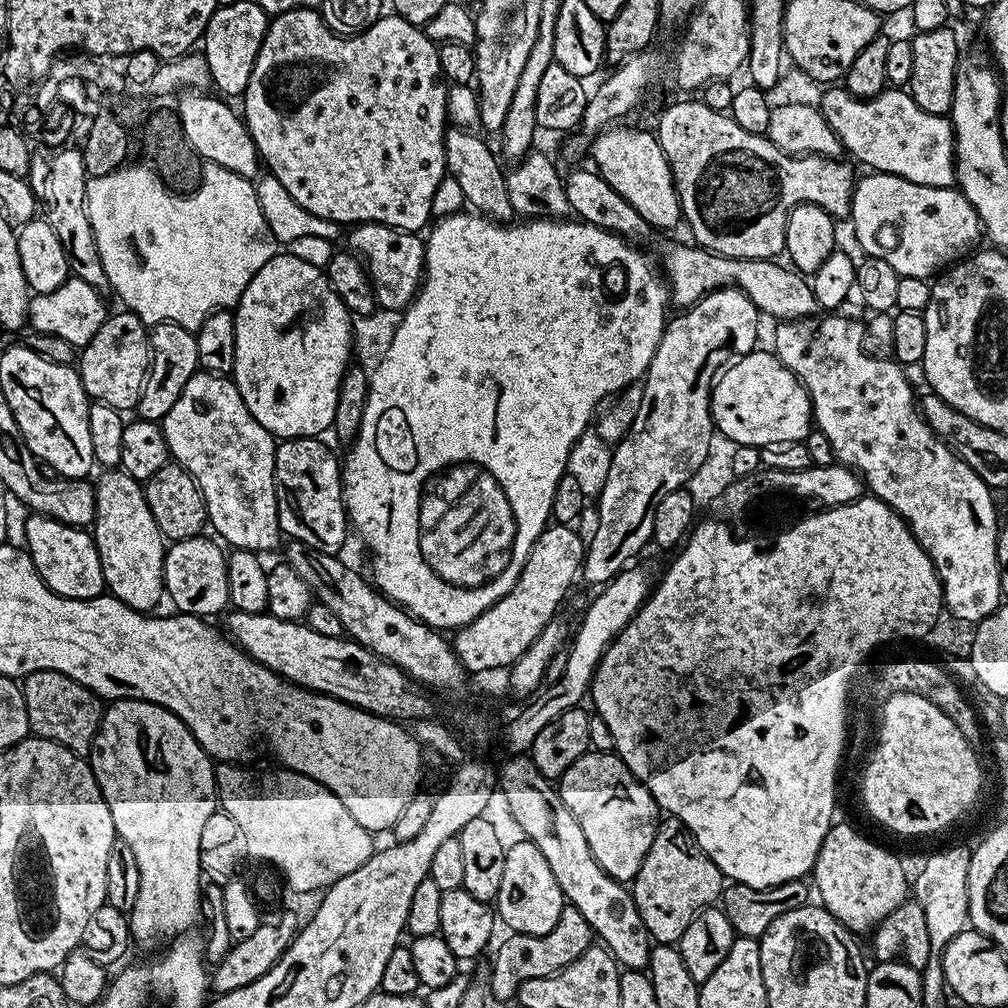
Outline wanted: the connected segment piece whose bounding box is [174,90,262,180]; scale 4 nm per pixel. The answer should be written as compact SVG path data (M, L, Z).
M184 90L179 93L180 101L174 104L174 110L180 116L182 130L186 130L186 138L190 146L200 156L201 161L217 164L242 178L252 180L262 172L262 161L252 135L248 133L248 125L241 115L231 108L227 99L204 90Z

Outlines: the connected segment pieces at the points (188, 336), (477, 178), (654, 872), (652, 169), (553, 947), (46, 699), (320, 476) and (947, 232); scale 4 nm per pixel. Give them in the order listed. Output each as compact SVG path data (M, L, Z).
M171 322L155 325L150 332L150 363L148 366L148 377L144 380L140 400L135 406L135 415L141 420L163 421L164 416L170 414L174 402L178 402L182 390L186 390L186 382L190 382L190 378L196 375L199 368L198 342L196 341L196 334L194 332Z
M449 127L444 133L444 166L462 188L465 205L471 206L479 215L497 222L508 222L514 213L510 206L510 194L506 190L506 172L500 169L501 157L492 153L492 148L476 136L475 131L466 128Z
M665 815L656 827L654 842L642 858L638 874L630 882L630 891L642 914L642 922L657 945L679 945L686 926L703 908L715 905L726 887L726 877L698 846L688 827L677 816Z
M609 127L591 141L590 160L593 160L591 163L594 165L595 171L599 172L601 178L606 182L610 182L610 186L614 190L618 190L618 194L622 194L622 198L626 198L626 202L630 202L630 206L634 206L636 213L653 229L672 228L676 223L679 225L682 220L680 199L676 193L676 183L662 146L656 141L656 137L651 131L643 132L640 128L618 127Z
M565 906L560 912L558 922L554 930L550 930L541 936L530 934L508 934L508 937L500 944L496 957L490 963L490 992L493 997L500 1000L508 1000L517 995L523 984L534 978L546 978L560 972L570 962L574 962L586 951L593 947L594 933L590 922L578 914L578 910L571 906Z
M35 672L23 677L22 691L31 735L58 742L77 756L87 757L91 753L102 715L101 697L74 682L74 678L57 672Z
M315 436L284 438L276 445L276 509L280 531L289 541L297 540L316 552L337 555L350 536L348 510L344 507L342 464Z
M867 173L856 183L852 192L852 211L850 221L861 248L867 257L884 260L898 275L914 277L919 280L931 279L944 267L961 259L966 246L982 236L982 225L974 206L955 187L926 187L910 182L898 175L884 173Z

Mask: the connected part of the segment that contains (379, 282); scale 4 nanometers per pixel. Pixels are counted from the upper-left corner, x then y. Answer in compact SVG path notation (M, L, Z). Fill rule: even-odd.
M358 224L349 232L352 233L348 236L347 247L364 261L375 303L388 312L407 308L416 299L424 278L425 241L415 232L385 224Z

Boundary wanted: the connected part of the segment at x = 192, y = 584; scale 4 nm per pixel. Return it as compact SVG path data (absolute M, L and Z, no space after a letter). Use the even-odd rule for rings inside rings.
M201 534L169 543L164 553L164 590L167 599L172 599L176 607L173 609L177 613L186 616L213 618L229 607L226 578L228 557L215 539L207 540L206 537Z

